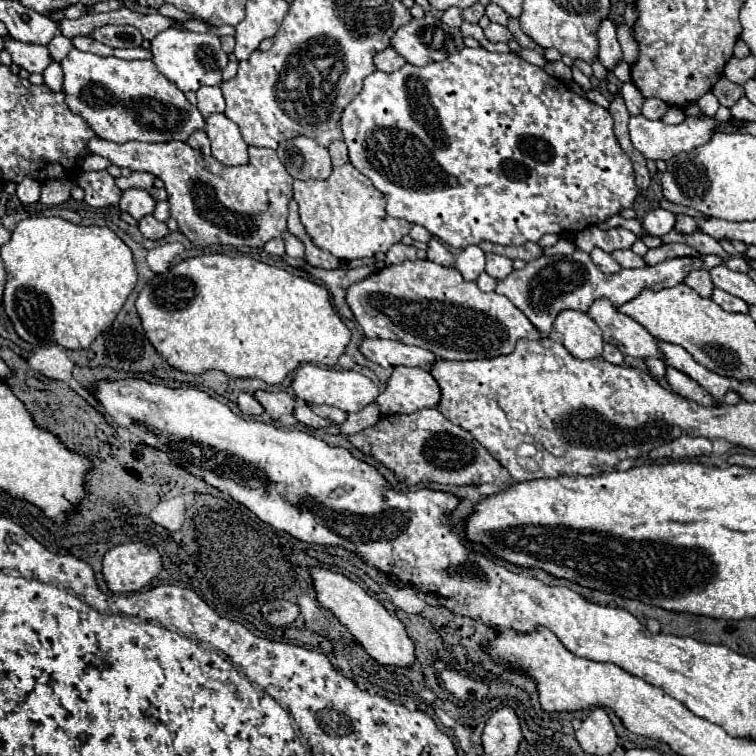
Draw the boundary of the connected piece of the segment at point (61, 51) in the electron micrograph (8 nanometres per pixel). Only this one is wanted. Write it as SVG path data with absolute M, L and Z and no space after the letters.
M56 35L50 43L48 43L48 51L50 51L50 55L52 55L52 59L54 61L62 61L68 53L70 53L70 49L72 49L74 45L70 43L70 39L68 37L64 37L64 35Z

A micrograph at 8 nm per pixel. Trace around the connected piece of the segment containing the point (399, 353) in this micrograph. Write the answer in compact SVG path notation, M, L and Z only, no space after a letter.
M364 339L360 345L360 351L374 363L386 367L386 365L406 365L406 367L424 367L430 369L438 357L432 351L410 347L400 341L388 341L388 339Z

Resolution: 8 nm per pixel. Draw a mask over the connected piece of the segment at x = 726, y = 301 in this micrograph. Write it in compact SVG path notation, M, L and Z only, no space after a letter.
M714 289L712 293L712 301L718 303L724 311L734 311L734 313L748 313L748 303L744 303L742 299L722 291L722 289Z

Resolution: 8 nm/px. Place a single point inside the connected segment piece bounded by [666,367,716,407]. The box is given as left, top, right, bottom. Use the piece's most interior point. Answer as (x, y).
(680, 382)

